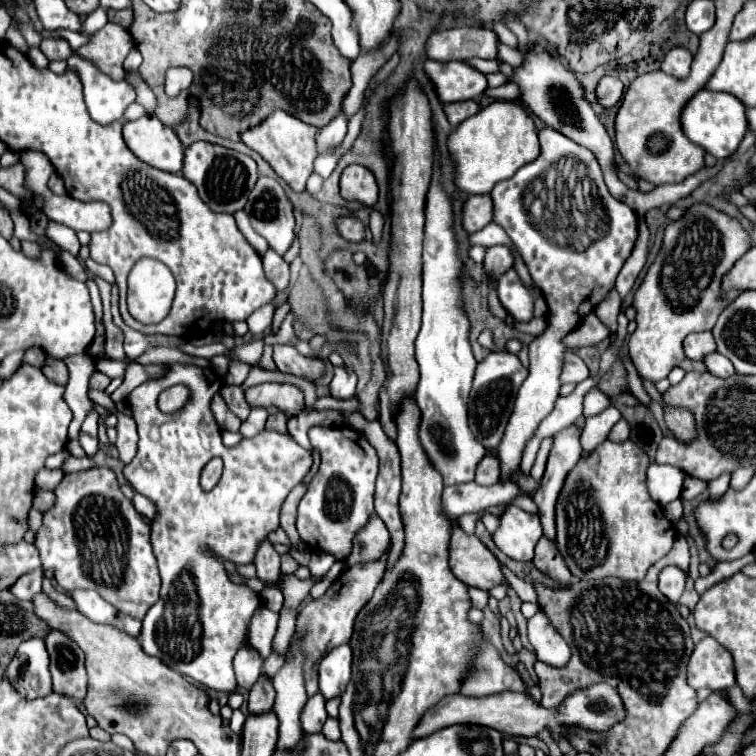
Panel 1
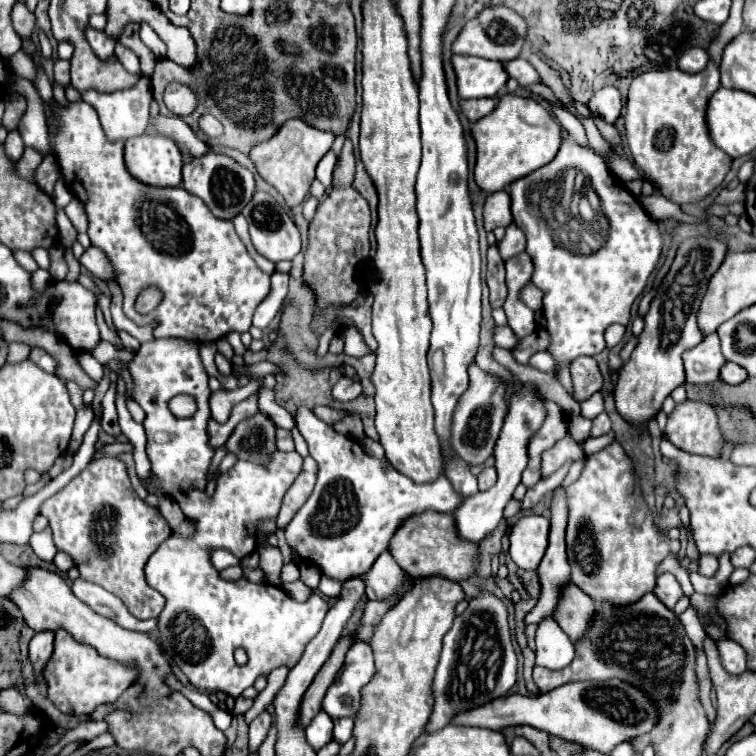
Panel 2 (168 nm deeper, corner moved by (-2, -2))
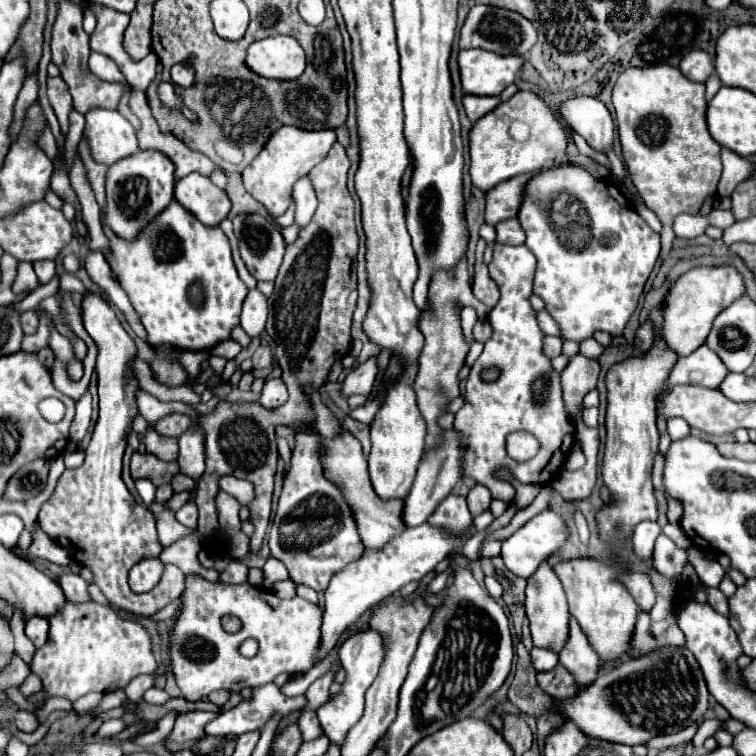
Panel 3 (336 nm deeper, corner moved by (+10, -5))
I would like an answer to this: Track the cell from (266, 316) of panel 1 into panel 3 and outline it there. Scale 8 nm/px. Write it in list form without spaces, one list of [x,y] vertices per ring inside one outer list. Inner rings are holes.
[[[250,289],[242,305],[240,327],[250,337],[258,337],[264,331],[266,317],[268,317],[268,299],[258,289]]]

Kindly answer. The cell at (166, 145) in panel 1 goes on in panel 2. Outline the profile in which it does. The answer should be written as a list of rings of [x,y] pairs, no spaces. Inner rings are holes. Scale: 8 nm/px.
[[[146,132],[144,136],[134,136],[132,140],[126,140],[124,144],[124,160],[128,166],[128,172],[136,176],[138,180],[152,184],[152,186],[180,186],[182,180],[182,152],[178,144],[166,136],[160,134],[150,134]]]

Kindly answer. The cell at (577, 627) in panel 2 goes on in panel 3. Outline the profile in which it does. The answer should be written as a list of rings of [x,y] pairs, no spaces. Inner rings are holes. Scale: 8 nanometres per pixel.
[[[570,619],[570,637],[568,637],[566,647],[560,653],[560,665],[566,667],[576,677],[578,691],[592,685],[600,673],[600,669],[598,669],[600,659],[598,659],[596,651],[592,651],[590,643],[588,643],[584,631],[580,629],[580,625],[576,623],[576,619]]]

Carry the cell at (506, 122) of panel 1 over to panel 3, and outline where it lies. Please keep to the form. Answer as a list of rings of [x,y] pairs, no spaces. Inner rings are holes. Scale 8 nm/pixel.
[[[518,91],[510,101],[500,103],[494,111],[484,115],[470,131],[470,175],[472,183],[490,191],[498,183],[516,175],[550,165],[562,157],[568,145],[568,135],[562,121],[534,91]]]

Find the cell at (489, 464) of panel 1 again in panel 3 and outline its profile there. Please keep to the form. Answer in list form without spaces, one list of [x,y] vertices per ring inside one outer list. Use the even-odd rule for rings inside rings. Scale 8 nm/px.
[[[474,485],[474,487],[470,489],[466,501],[468,501],[468,509],[470,509],[472,517],[478,517],[478,515],[482,515],[484,511],[488,511],[492,497],[490,497],[490,491],[488,491],[484,485]]]

